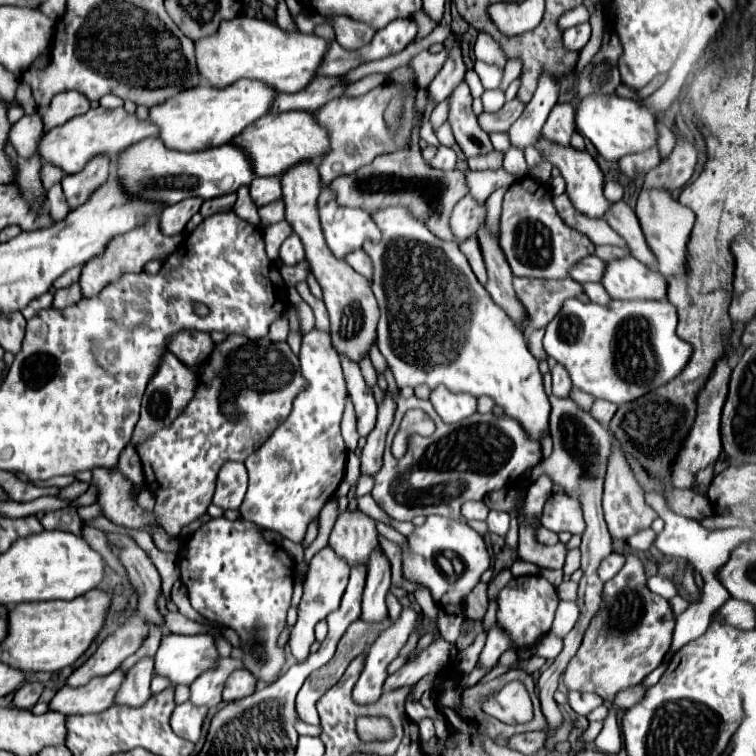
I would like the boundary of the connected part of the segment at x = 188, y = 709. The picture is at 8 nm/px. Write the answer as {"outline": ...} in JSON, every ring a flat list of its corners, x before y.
{"outline":[[190,701,178,705,172,713,172,729,176,729,176,733,180,737,196,743,200,739,200,731,202,731,206,711,208,711,208,707,196,707]]}

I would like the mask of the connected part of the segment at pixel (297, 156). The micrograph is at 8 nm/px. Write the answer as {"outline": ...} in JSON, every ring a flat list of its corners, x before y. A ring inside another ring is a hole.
{"outline":[[286,111,276,115,262,115,258,121,248,125,240,135,232,137,230,141,234,147,240,147,252,165,256,175,282,175,288,167,300,161,314,161,318,163,320,157,328,151,328,135,318,123,314,121,312,113,304,111]]}

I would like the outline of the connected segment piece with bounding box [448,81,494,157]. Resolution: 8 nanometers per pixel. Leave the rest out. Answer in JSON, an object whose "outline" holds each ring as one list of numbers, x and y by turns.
{"outline":[[460,81,456,85,456,89,450,93,448,101,450,101,448,121,450,121,450,127,454,131,458,145,462,147,466,157,484,155,484,153,494,151,488,133,480,129,478,119,472,111,472,95,470,95,466,81]]}

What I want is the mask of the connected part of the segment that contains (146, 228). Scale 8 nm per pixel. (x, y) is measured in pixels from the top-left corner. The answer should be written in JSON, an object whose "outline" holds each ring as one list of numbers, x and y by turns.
{"outline":[[150,217,146,223,142,223,142,227,136,227,124,235,116,235,100,255,92,257,92,261,86,263,80,275,84,297,98,295,110,281,116,281,124,273,140,273,150,259,168,259,168,255,180,245,180,241,182,241,182,235,168,237,160,233,158,217]]}

